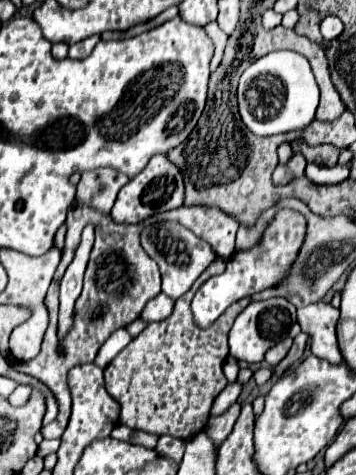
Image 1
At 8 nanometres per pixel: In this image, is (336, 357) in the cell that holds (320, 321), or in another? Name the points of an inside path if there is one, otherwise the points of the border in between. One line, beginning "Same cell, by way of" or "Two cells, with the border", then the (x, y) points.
Same cell, by way of (322, 347)

